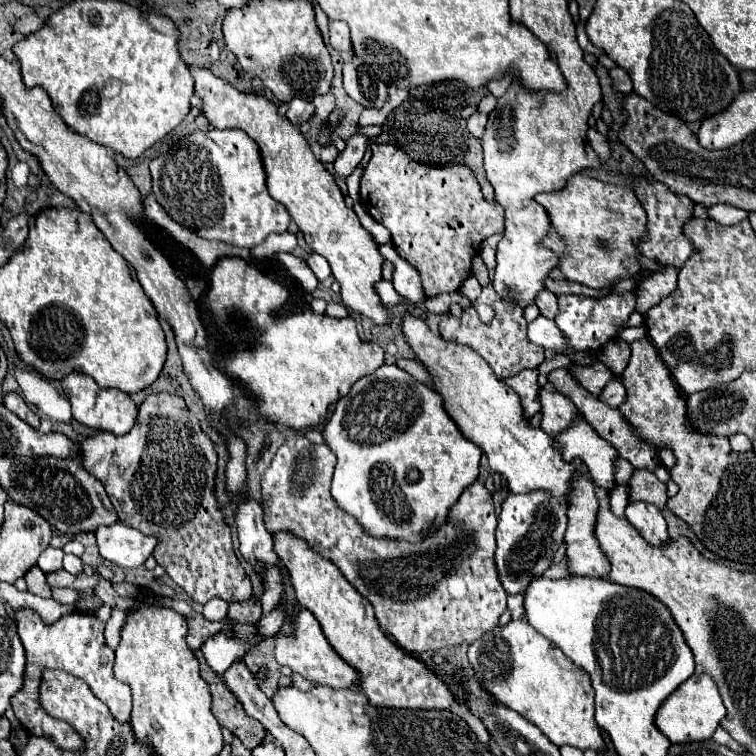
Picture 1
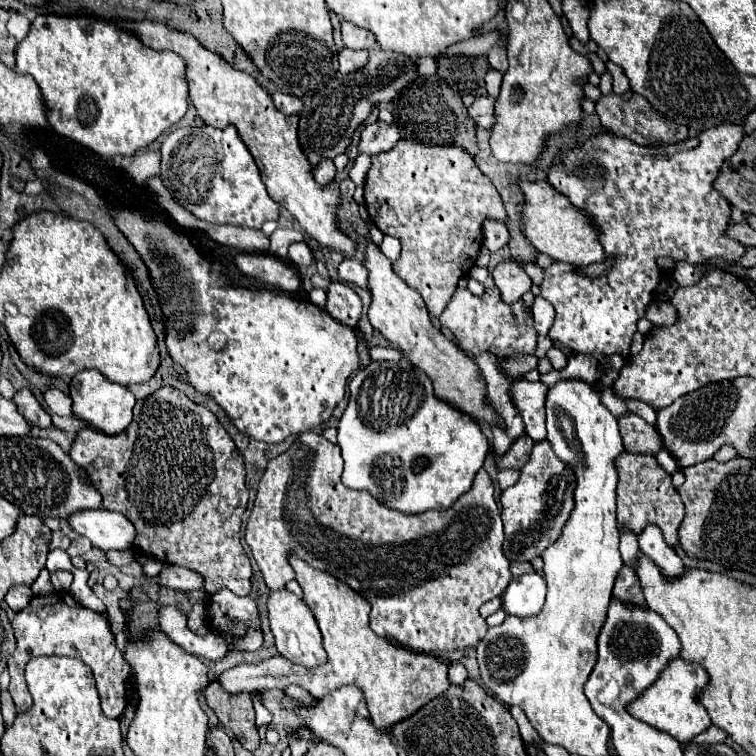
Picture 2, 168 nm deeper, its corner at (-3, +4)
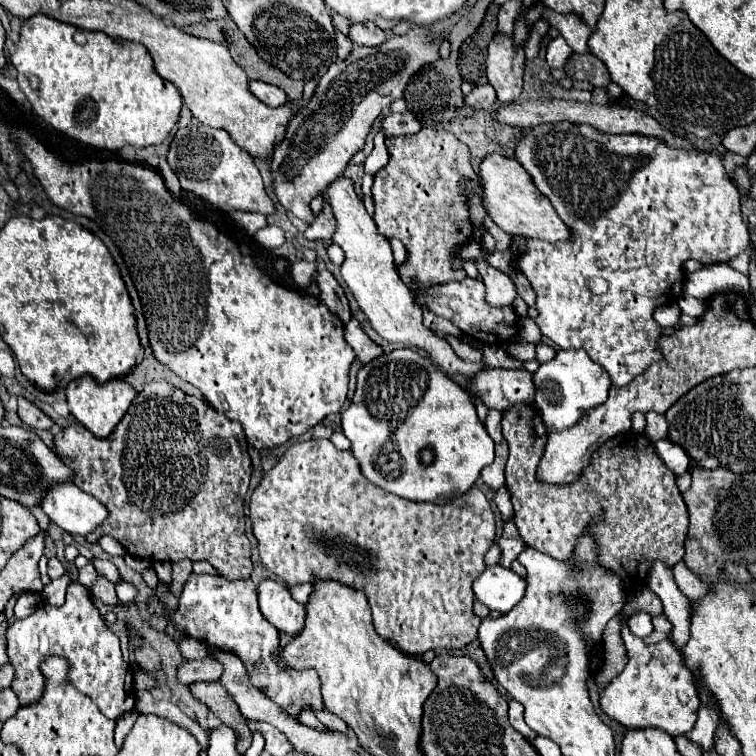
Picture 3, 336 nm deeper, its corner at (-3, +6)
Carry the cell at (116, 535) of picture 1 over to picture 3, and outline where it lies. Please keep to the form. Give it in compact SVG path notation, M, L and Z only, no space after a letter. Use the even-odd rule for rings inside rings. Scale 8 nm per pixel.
M69 481L51 485L39 505L53 523L71 535L87 535L107 517L107 509L95 497Z

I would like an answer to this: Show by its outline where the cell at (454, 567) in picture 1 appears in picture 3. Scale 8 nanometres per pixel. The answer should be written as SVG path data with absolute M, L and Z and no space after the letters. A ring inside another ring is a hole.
M311 439L311 441L295 443L293 447L289 447L287 453L281 457L281 461L263 477L263 481L251 495L251 523L253 523L253 533L259 541L261 561L267 565L269 571L273 571L287 585L313 583L315 579L321 579L321 581L333 579L333 581L345 583L353 589L361 589L369 599L375 631L383 639L393 641L401 651L405 651L409 655L421 655L423 651L429 651L429 649L465 649L477 637L481 619L471 609L473 607L471 585L473 585L473 579L477 579L477 575L485 569L483 555L493 545L493 537L495 537L495 515L481 489L471 487L465 495L449 501L447 505L411 503L407 499L401 499L397 495L391 495L391 493L379 489L377 485L371 485L371 481L367 481L363 477L363 473L359 473L359 463L355 461L351 451L335 449L335 445L329 439Z

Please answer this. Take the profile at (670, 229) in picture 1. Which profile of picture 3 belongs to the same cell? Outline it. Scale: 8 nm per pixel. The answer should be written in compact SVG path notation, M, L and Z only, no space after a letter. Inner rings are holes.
M557 121L557 123L543 123L543 125L535 125L529 131L525 131L525 135L521 139L517 139L515 143L515 159L523 165L523 169L531 175L535 187L539 187L539 191L551 201L551 205L555 207L557 215L565 221L571 237L567 241L561 243L547 243L547 241L535 241L535 239L525 239L525 251L517 257L517 267L519 271L527 277L527 281L531 283L537 301L537 319L535 323L539 325L541 333L545 337L549 337L559 349L585 349L589 353L589 357L593 361L597 361L611 377L611 383L615 387L623 387L627 385L631 379L635 379L637 375L641 375L643 371L649 369L651 363L659 361L659 357L663 357L657 341L663 335L663 327L655 325L653 319L653 311L659 305L671 303L675 299L679 299L683 295L683 281L685 281L685 261L695 259L701 261L703 265L711 265L711 263L725 263L731 257L735 257L739 251L743 251L749 245L749 231L747 231L747 223L741 217L741 209L739 209L739 191L735 187L735 183L727 177L725 167L723 167L723 159L715 153L715 151L705 151L705 153L697 153L697 151L681 151L681 149L671 149L667 147L663 141L653 139L653 137L643 137L643 135L611 135L611 133L601 133L591 125L579 125L579 123L571 123L571 121ZM593 277L603 279L605 283L593 283Z

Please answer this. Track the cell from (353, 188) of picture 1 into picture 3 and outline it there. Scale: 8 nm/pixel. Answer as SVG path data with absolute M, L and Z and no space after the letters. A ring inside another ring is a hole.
M377 133L375 135L375 147L373 153L365 159L365 173L367 175L375 175L377 171L381 171L389 161L389 151L385 147L385 135Z

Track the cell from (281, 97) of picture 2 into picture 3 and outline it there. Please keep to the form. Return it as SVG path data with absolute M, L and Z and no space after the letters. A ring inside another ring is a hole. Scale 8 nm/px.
M249 81L249 89L259 101L263 101L269 107L281 107L287 101L287 95L283 89L263 83L263 81Z

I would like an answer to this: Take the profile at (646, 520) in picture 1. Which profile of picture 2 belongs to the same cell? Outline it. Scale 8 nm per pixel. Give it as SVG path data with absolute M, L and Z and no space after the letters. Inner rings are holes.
M653 523L647 525L641 531L641 535L639 535L639 547L641 547L641 551L649 559L653 559L661 567L661 573L667 579L679 577L683 573L685 565L683 565L681 557L675 553L675 549L671 549L671 545L667 545L667 541L663 539L663 533Z

